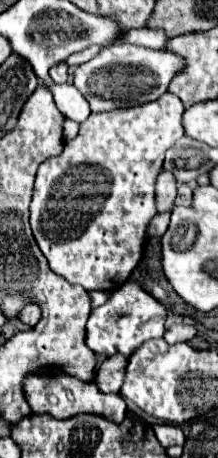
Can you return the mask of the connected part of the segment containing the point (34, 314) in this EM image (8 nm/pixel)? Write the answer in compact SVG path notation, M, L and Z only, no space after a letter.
M28 304L28 306L24 306L24 310L22 310L22 312L18 312L18 320L22 320L24 324L28 324L30 328L38 324L40 316L42 316L42 314L40 314L38 304Z

